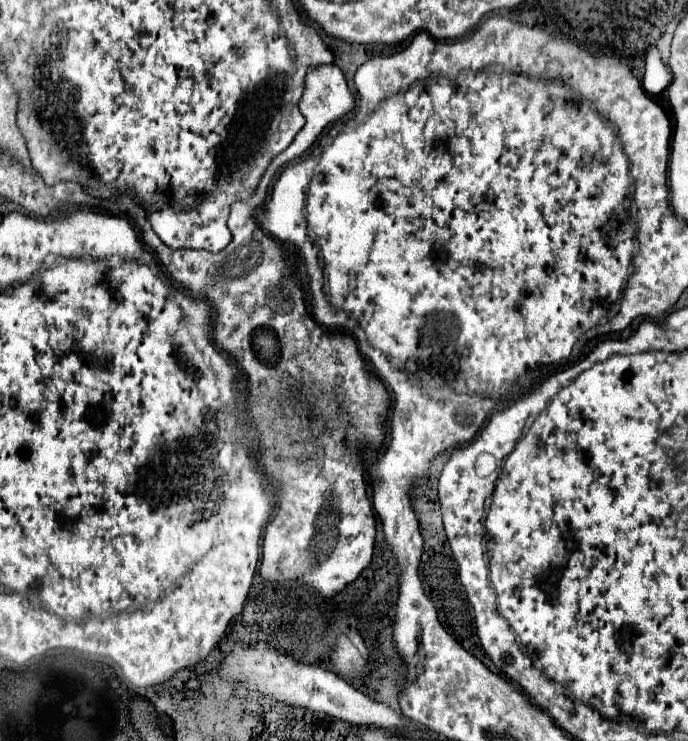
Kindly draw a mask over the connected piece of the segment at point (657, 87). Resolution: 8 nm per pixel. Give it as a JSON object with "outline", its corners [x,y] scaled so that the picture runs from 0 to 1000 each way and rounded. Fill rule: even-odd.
{"outline":[[[943,63],[938,72],[938,104],[935,104],[935,120],[946,128],[964,126],[975,115],[975,93],[964,85],[961,72],[955,63]]]}

